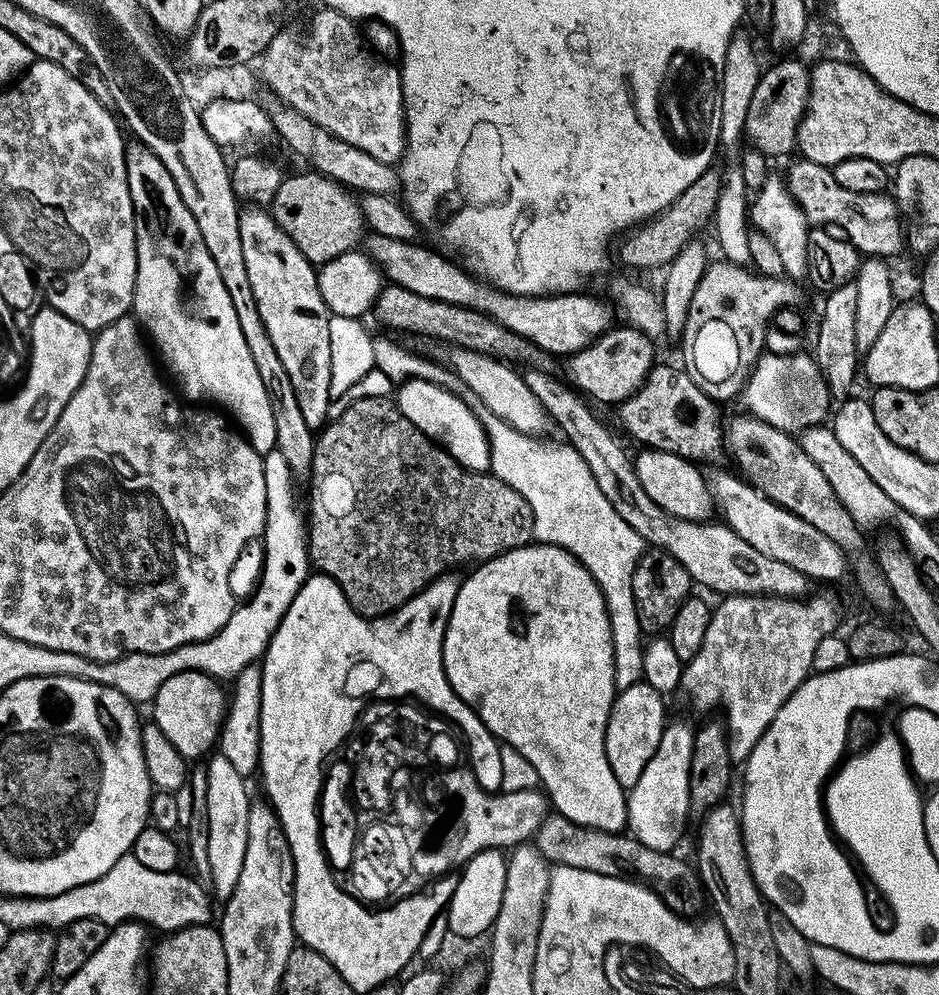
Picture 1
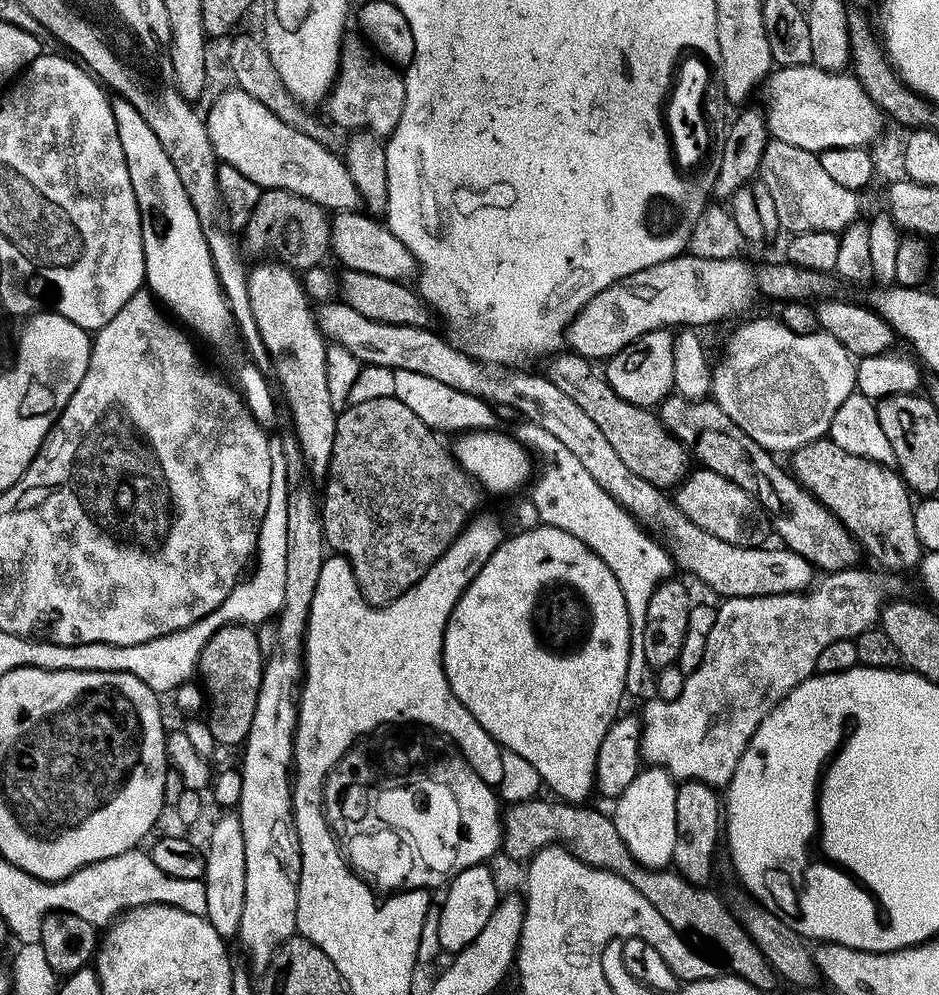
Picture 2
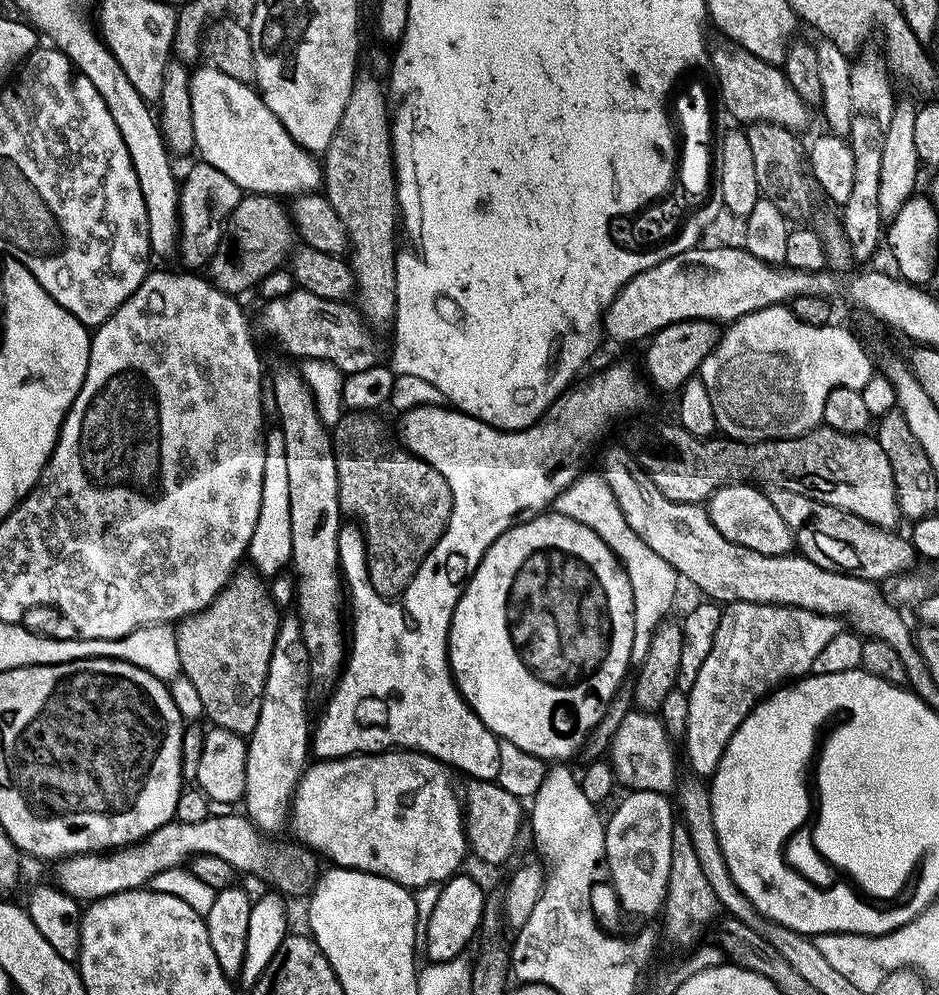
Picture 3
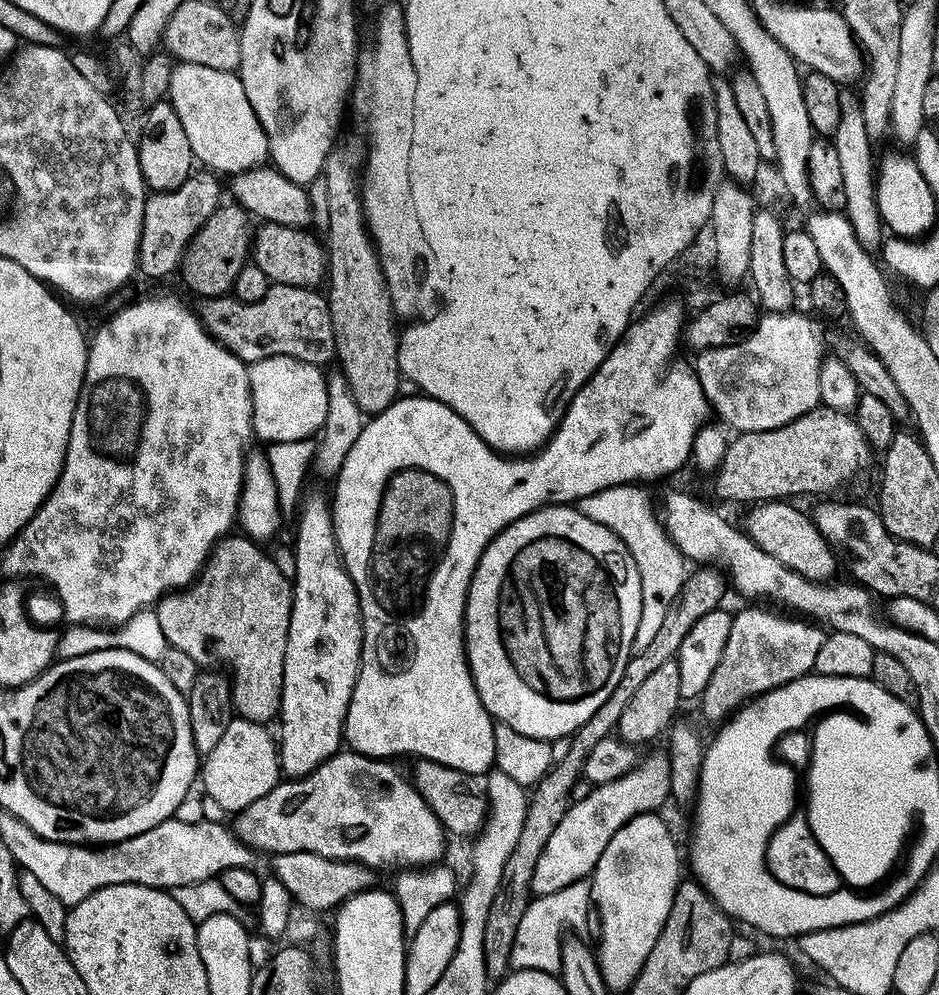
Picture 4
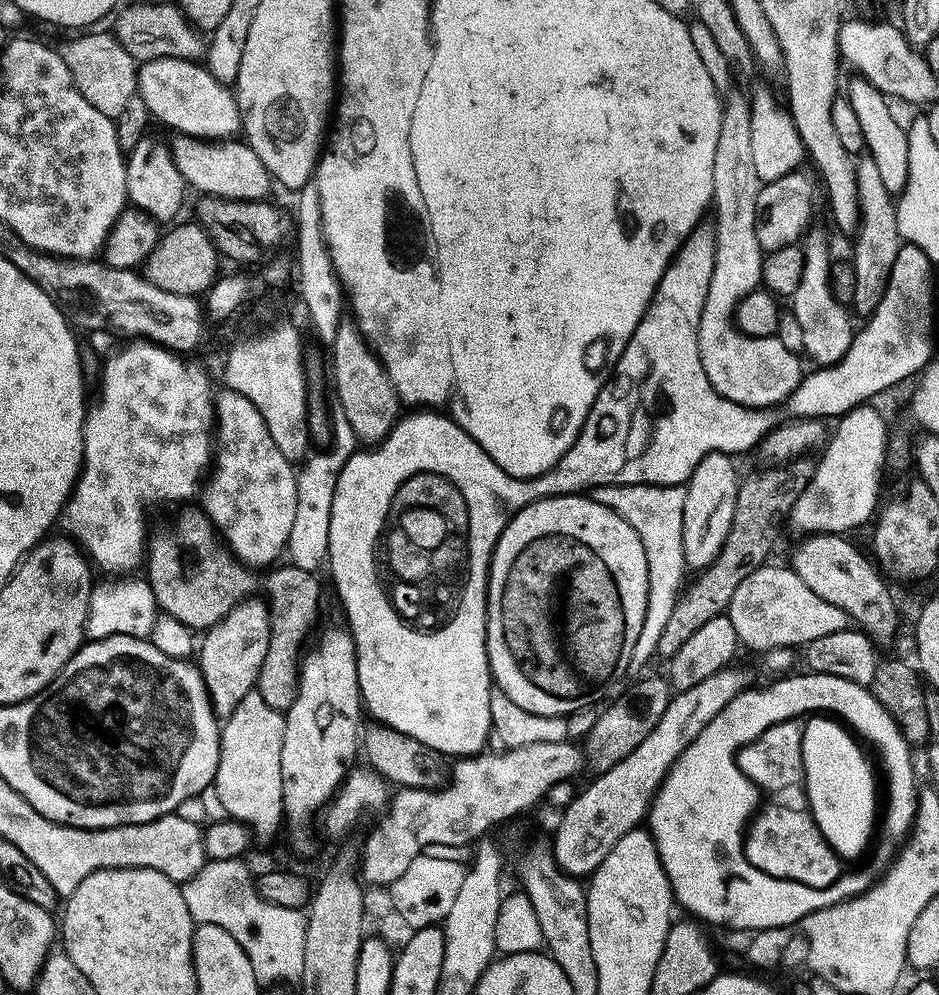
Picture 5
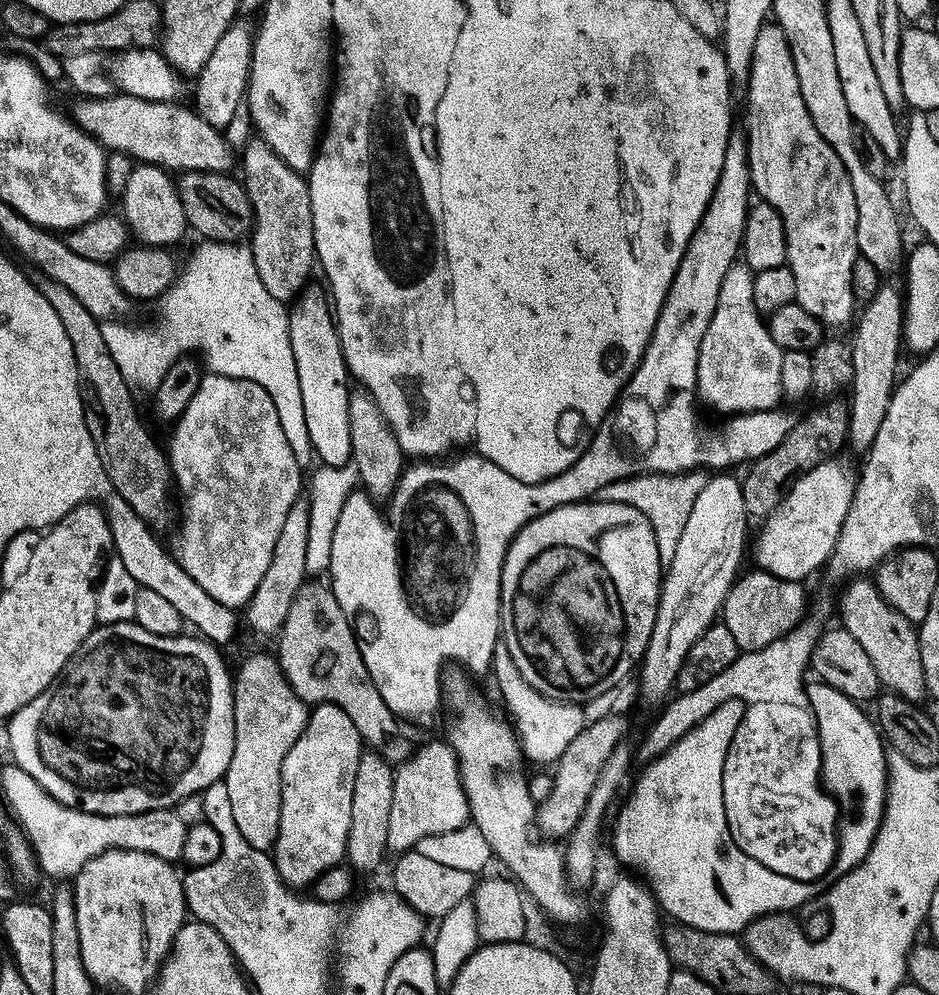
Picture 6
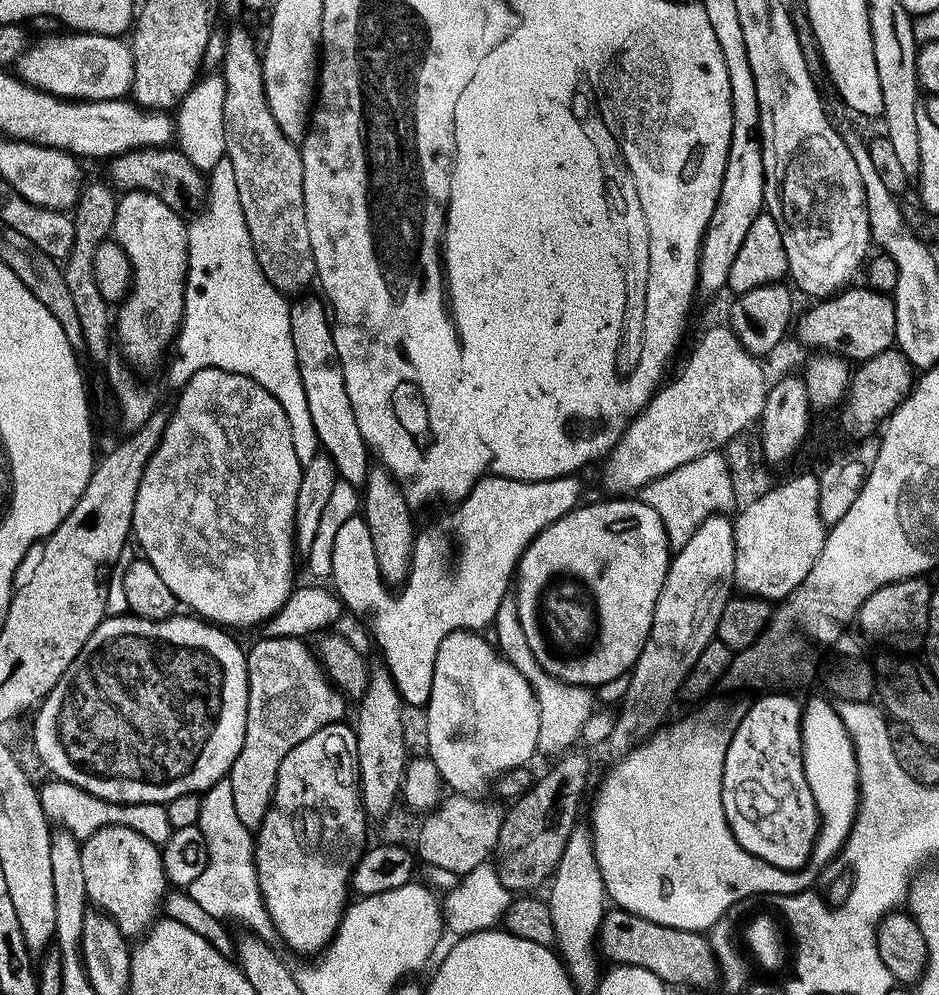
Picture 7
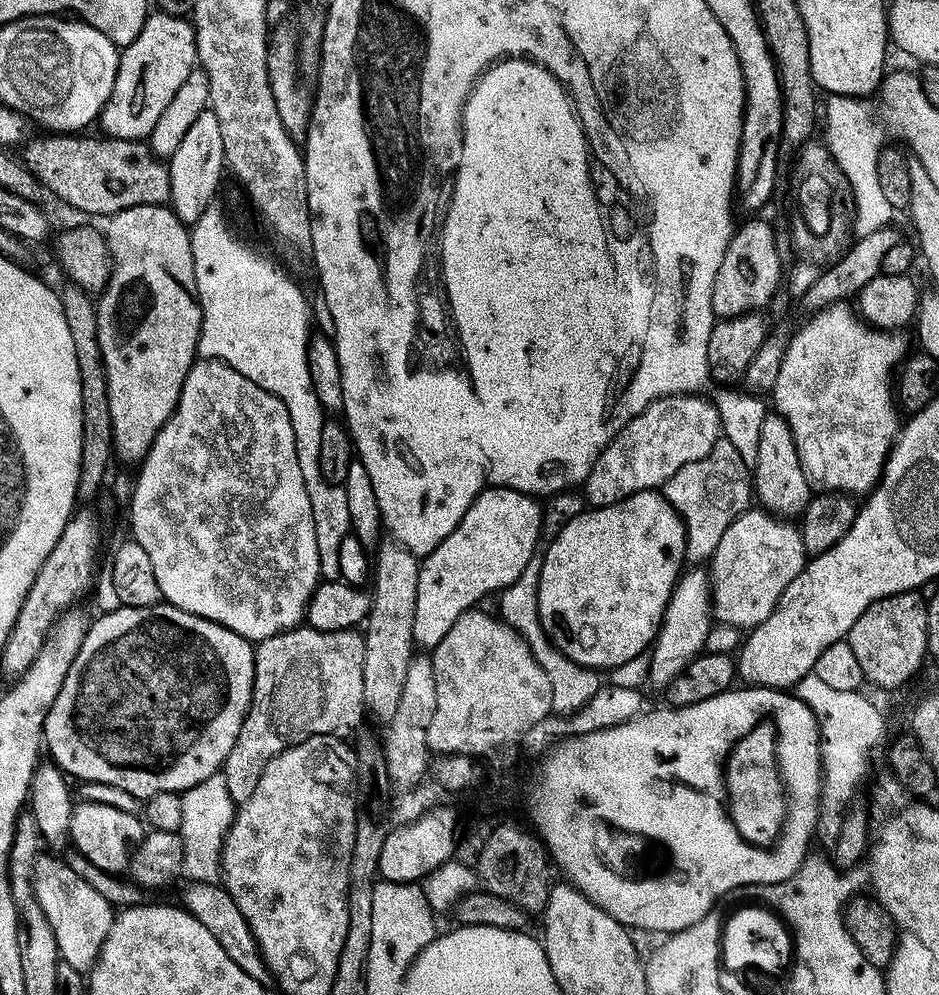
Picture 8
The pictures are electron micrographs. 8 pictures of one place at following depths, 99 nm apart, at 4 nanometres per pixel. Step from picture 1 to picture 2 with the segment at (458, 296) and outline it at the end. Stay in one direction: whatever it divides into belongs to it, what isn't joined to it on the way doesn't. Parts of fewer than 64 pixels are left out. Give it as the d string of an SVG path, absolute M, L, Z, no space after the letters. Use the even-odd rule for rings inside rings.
M360 210L332 212L330 216L331 255L337 256L347 270L362 270L362 274L378 274L378 278L407 281L408 275L417 271L418 265L407 248L390 232L387 225ZM679 254L670 260L663 260L649 268L639 268L624 280L602 290L581 312L577 313L568 325L566 344L578 356L584 356L593 362L607 361L609 356L618 354L626 346L630 346L642 334L650 334L659 328L671 329L675 326L701 326L714 324L727 316L736 316L752 300L756 292L756 280L752 277L752 268L743 258L719 260L718 258L696 257Z

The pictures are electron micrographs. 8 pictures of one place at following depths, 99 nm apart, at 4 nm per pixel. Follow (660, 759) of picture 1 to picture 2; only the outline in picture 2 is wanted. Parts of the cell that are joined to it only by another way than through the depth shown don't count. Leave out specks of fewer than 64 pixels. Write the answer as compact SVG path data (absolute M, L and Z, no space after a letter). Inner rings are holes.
M655 766L640 770L624 793L614 800L614 819L622 842L630 854L644 868L667 869L672 864L674 854L674 798L677 781L673 780L667 768Z

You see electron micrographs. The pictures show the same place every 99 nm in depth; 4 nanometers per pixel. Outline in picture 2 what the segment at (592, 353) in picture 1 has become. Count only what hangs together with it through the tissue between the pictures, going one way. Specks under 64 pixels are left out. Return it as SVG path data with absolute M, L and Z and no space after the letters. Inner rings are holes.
M659 328L650 334L642 334L630 346L609 356L602 368L602 375L608 381L618 398L626 398L639 408L655 409L673 391L674 358L672 357L673 333L667 328Z

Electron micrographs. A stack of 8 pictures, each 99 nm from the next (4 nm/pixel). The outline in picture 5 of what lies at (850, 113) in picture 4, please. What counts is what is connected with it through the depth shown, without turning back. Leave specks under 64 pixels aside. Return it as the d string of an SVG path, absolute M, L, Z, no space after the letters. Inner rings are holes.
M871 158L855 165L856 189L860 199L860 222L858 233L855 235L856 249L850 255L850 261L857 276L857 289L854 290L852 304L854 308L868 318L882 300L886 290L887 280L890 278L891 268L894 266L902 241L900 231L896 225L896 204L888 197L889 185L882 182L882 174L878 174L878 166L874 166Z

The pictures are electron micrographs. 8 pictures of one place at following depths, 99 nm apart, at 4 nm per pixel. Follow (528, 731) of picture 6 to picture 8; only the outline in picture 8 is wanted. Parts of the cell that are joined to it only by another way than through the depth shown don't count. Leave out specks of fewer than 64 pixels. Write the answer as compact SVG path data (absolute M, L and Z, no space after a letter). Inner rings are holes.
M533 558L522 570L522 574L510 586L506 586L499 593L500 619L506 621L511 628L520 633L521 638L530 646L534 658L538 658L538 666L546 670L546 678L550 678L550 690L552 691L552 712L556 714L571 714L578 711L598 690L602 687L601 673L595 668L587 668L581 664L575 664L546 634L546 630L540 621L538 614L538 578L540 577L540 560Z

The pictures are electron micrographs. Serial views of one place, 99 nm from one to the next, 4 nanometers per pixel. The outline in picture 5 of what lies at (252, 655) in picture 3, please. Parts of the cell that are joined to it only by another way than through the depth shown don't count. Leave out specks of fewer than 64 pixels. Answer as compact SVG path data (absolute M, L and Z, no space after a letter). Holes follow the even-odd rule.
M184 506L176 516L176 529L173 532L160 532L146 544L146 579L156 599L156 607L161 613L172 615L188 628L207 630L231 610L241 600L247 600L256 592L256 576L251 567L239 560L227 543L212 527L203 509L198 506ZM291 566L275 568L271 569L273 572L264 584L265 590L268 591L266 603L271 609L272 633L269 649L261 666L258 690L262 698L266 698L268 706L286 710L296 697L298 665L302 660L304 639L307 638L308 631L320 612L320 584L316 581L316 572L307 572Z

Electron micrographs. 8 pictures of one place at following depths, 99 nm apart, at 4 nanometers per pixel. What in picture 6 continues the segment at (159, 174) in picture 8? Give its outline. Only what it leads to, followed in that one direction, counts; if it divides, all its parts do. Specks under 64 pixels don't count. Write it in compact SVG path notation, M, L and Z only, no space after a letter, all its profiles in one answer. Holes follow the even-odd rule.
M181 172L176 180L176 193L182 202L184 217L191 231L196 231L204 240L240 242L252 231L252 203L243 183L228 172Z

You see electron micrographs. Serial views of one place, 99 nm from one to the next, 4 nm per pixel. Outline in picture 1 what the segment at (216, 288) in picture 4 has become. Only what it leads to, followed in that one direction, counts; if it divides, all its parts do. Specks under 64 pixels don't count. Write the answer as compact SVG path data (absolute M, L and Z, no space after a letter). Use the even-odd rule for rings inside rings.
M308 170L305 176L285 175L278 186L277 193L272 196L270 201L270 211L274 222L302 250L304 257L313 266L321 266L330 262L346 251L355 249L360 243L366 232L366 221L363 212L360 210L360 201L348 188L335 182L329 176L323 176L317 171Z

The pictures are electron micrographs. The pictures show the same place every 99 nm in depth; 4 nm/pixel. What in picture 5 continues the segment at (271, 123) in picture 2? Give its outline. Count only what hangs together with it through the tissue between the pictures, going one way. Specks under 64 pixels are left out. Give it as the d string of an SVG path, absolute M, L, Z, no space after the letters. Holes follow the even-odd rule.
M162 57L141 63L138 68L138 96L149 113L152 111L166 127L174 128L178 134L219 142L235 137L242 128L240 105L233 89L214 79L200 62Z

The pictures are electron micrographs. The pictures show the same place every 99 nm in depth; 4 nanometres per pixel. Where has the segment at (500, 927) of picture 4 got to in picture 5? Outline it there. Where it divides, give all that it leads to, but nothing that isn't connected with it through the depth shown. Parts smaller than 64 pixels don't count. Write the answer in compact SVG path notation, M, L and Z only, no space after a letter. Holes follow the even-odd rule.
M801 458L783 466L768 466L765 467L765 472L756 472L753 476L740 480L730 534L712 565L703 569L697 575L700 577L681 591L670 619L666 622L666 630L662 630L662 638L658 638L657 657L671 658L678 654L686 638L690 638L698 626L710 622L710 618L725 615L730 606L730 598L734 598L734 590L738 590L738 586L742 586L742 582L750 578L754 570L769 563L771 556L768 555L776 544L780 523L783 520L785 523L791 517L794 502L798 502L812 480L814 464L810 461L811 459Z

